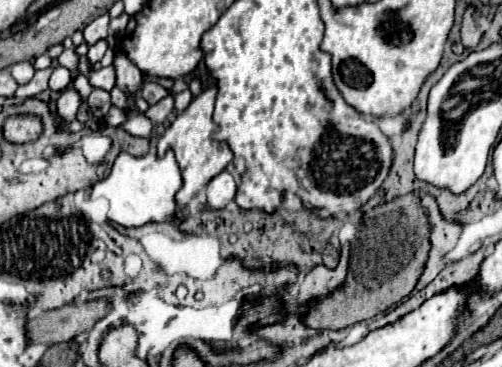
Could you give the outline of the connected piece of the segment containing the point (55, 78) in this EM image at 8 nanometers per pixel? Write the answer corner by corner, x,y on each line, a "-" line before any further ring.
57,66
49,78
48,87
51,90
57,90
57,92
65,90
69,86
69,82
71,82
69,75
70,72
68,69
61,69
61,66

